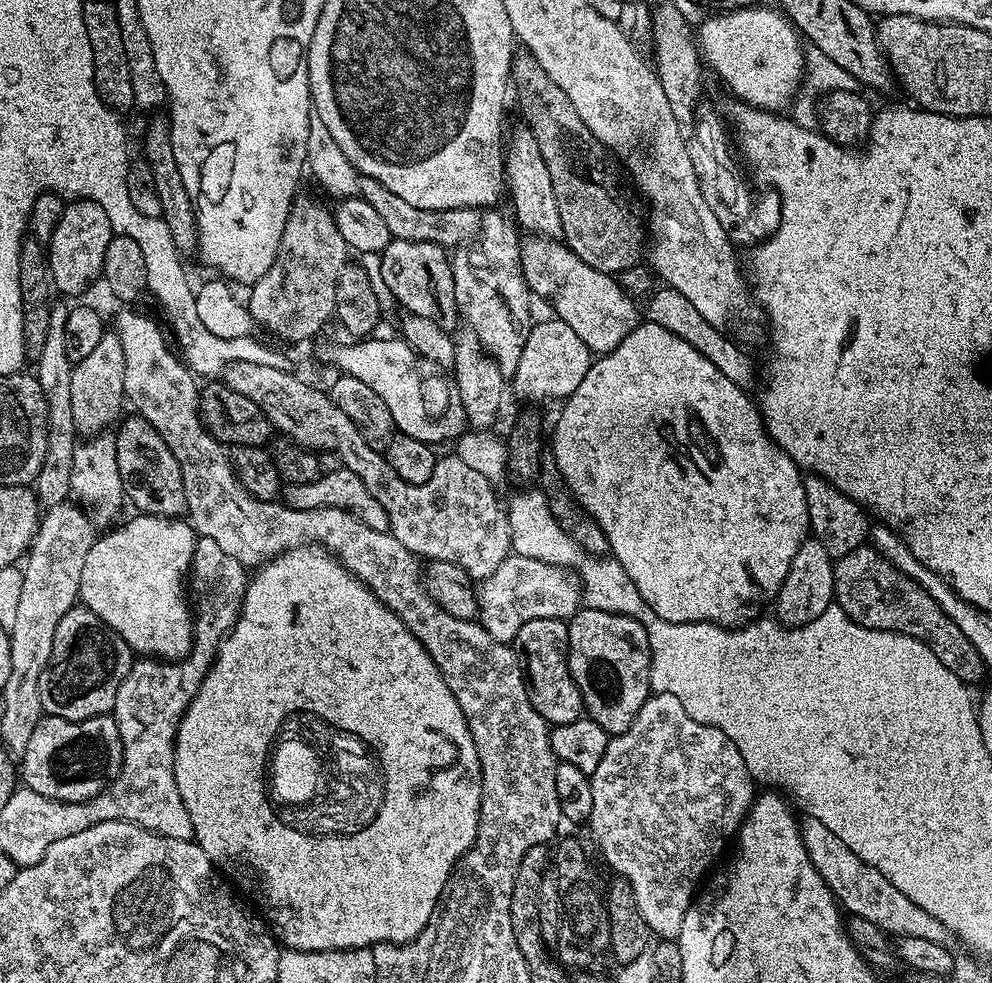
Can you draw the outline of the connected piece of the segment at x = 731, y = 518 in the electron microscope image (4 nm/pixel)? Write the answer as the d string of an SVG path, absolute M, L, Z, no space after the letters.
M641 322L630 334L626 334L626 338L622 338L622 342L618 342L618 346L614 350L603 353L599 358L593 359L586 374L578 388L572 394L567 396L563 401L564 409L560 412L560 417L556 420L556 429L552 432L552 444L550 451L554 454L554 458L558 462L558 470L562 474L562 478L566 482L566 486L574 494L574 498L583 506L594 518L594 522L598 522L598 526L602 526L602 530L608 539L608 547L612 559L617 560L622 566L622 570L626 570L626 574L630 574L630 582L634 582L634 586L638 590L640 597L646 602L646 606L650 606L650 610L654 610L654 614L658 614L658 618L666 618L666 622L671 624L681 624L682 622L708 622L709 624L717 624L723 628L743 628L745 624L752 623L761 615L760 612L764 607L771 605L776 599L778 590L782 586L782 582L786 578L786 570L790 570L790 562L794 562L794 554L798 548L802 546L805 537L809 535L809 524L807 514L806 490L804 489L804 476L802 469L798 467L782 451L768 436L768 429L764 426L764 417L758 407L757 401L748 397L749 393L745 389L739 388L734 382L729 380L718 370L714 363L698 352L690 343L683 341L677 334L672 334L670 330L663 329L662 326L649 322Z

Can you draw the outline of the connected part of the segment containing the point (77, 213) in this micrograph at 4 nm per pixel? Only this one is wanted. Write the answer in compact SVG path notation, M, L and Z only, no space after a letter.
M74 200L65 207L58 226L46 242L48 274L57 293L76 296L84 292L95 280L101 279L106 258L106 246L110 246L114 233L108 212L98 202Z

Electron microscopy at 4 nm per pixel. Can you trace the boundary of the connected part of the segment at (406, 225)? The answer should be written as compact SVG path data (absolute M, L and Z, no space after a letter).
M361 176L360 196L371 206L382 218L386 230L394 240L405 240L406 242L434 242L445 250L455 250L462 242L473 240L480 232L480 217L482 215L479 207L473 208L451 208L450 210L422 210L413 206L398 194L386 190L374 178Z

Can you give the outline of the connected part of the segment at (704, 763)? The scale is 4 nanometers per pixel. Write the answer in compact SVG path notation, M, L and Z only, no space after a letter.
M658 692L649 695L647 702L642 706L642 710L638 710L634 722L622 735L609 739L606 754L602 754L602 762L598 762L598 770L594 770L591 778L592 789L594 790L594 810L591 815L596 825L594 838L600 839L600 843L604 845L604 850L608 854L608 858L612 860L612 864L632 877L631 884L635 887L636 896L639 897L638 910L642 914L642 918L646 918L646 926L650 926L653 937L660 940L676 940L682 930L686 910L693 904L694 897L697 895L697 893L695 894L696 883L707 874L708 867L723 854L724 847L727 844L729 847L730 841L739 833L741 824L744 823L745 818L748 817L748 812L752 809L752 801L758 795L754 777L749 774L742 754L734 746L734 742L730 742L730 738L726 738L726 734L722 734L722 730L711 728L694 718L690 718L690 714L686 714L682 702L678 702L678 698L674 698L674 694Z

